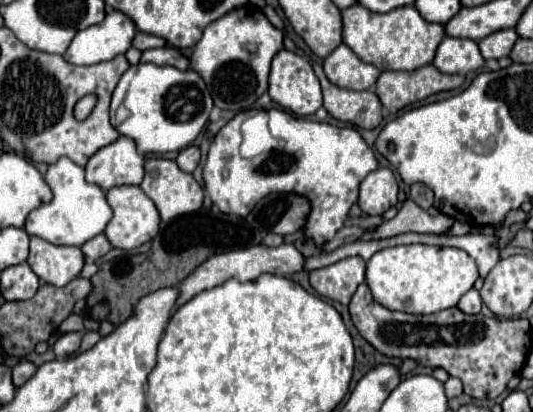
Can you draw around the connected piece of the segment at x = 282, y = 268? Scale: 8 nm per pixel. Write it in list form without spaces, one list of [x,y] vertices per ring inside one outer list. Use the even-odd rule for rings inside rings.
[[[264,243],[254,245],[254,247],[246,247],[246,249],[234,249],[234,251],[226,251],[220,255],[212,255],[206,263],[202,263],[200,267],[196,267],[182,283],[180,283],[180,297],[178,297],[178,305],[190,301],[196,293],[204,291],[204,289],[212,289],[216,285],[226,283],[228,279],[238,279],[238,281],[256,281],[262,273],[276,273],[276,275],[292,275],[304,269],[304,261],[306,257],[292,245],[292,243],[282,243],[278,247],[266,247]]]

